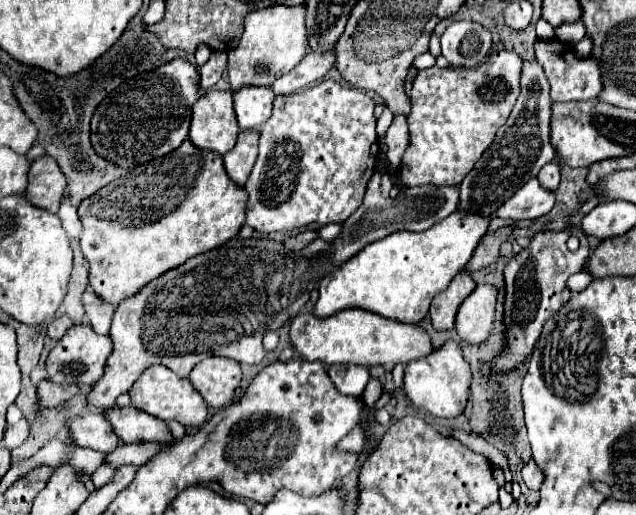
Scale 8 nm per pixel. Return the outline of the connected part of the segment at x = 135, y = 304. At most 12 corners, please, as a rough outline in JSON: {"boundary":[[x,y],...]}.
{"boundary":[[369,181],[331,243],[235,237],[121,301],[103,411],[151,365],[261,363],[329,271],[429,229],[457,187]]}

